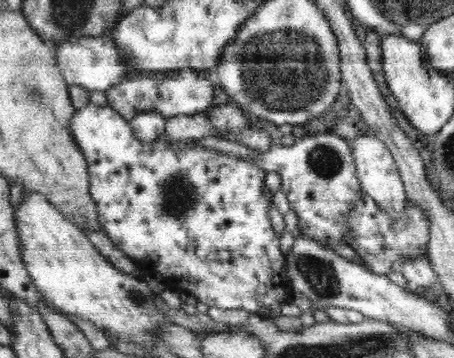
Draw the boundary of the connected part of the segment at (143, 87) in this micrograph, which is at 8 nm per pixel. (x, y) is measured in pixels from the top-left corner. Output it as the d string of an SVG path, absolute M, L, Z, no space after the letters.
M174 71L168 73L152 73L122 78L120 84L106 90L107 106L114 109L124 121L132 122L140 113L156 113L164 119L174 116L192 116L205 113L211 107L214 90L206 72Z

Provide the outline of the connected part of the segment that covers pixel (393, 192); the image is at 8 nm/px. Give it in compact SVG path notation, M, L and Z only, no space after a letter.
M366 134L359 136L352 142L351 158L357 170L362 192L374 199L380 209L392 214L392 217L401 217L405 206L406 190L395 158L386 143L379 136Z

